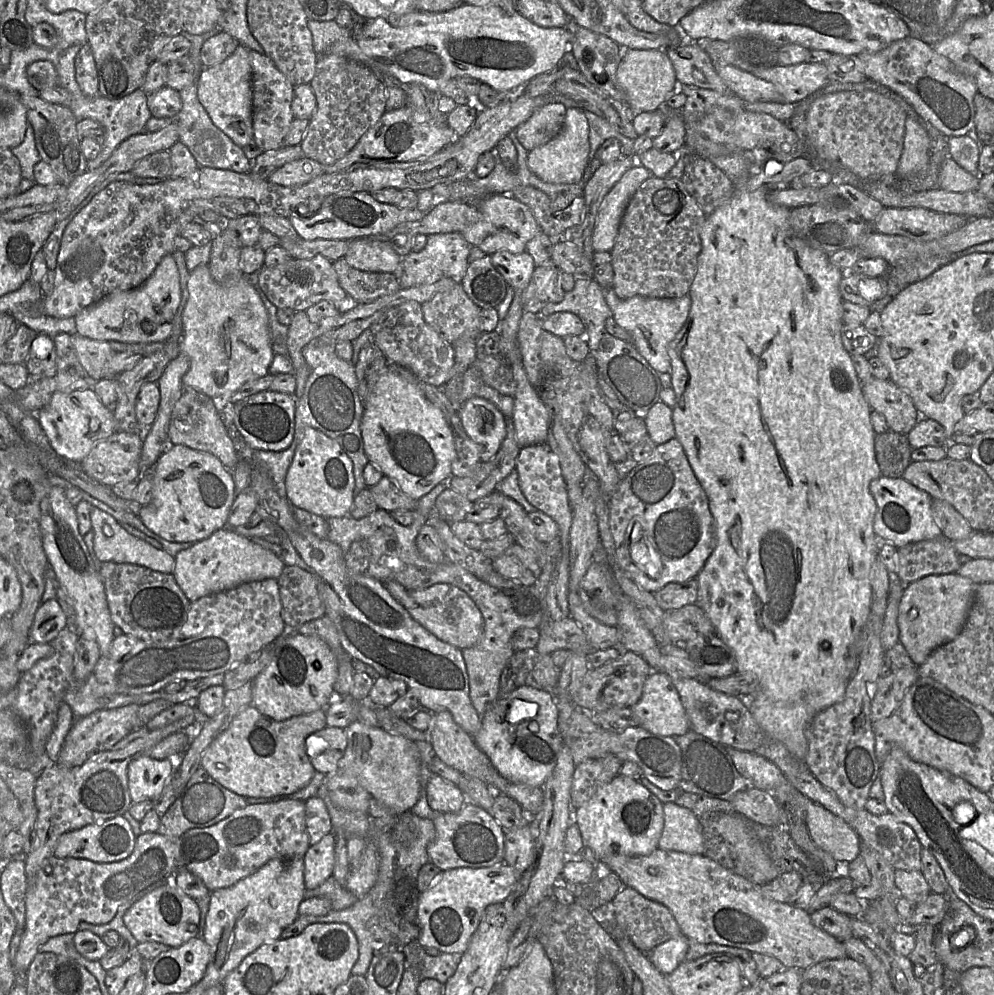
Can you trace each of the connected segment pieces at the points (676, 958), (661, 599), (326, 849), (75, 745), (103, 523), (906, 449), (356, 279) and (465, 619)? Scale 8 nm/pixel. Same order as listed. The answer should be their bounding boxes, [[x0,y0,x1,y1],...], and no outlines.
[[647,934,688,975],[653,578,698,610],[304,833,335,889],[57,704,140,767],[90,507,175,574],[874,429,913,478],[333,258,401,303],[405,583,483,650]]

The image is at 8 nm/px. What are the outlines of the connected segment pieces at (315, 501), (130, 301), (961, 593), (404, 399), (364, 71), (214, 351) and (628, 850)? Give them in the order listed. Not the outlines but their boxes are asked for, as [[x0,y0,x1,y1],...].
[[285,427,354,518],[75,255,181,343],[899,573,977,666],[360,365,456,500],[300,53,386,165],[180,264,275,402],[571,774,663,864]]

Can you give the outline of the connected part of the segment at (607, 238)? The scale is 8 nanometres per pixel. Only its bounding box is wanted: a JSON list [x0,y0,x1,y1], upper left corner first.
[592,163,652,252]

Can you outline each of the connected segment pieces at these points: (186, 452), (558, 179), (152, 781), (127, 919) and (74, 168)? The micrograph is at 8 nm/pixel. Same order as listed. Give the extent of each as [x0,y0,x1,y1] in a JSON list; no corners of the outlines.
[[138,445,235,542],[527,108,589,183],[127,755,182,803],[123,884,200,948],[17,94,87,186]]

